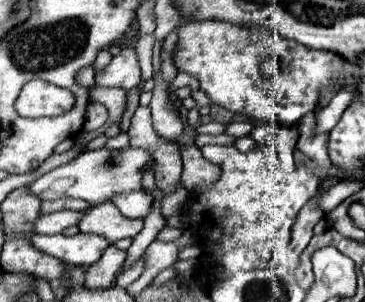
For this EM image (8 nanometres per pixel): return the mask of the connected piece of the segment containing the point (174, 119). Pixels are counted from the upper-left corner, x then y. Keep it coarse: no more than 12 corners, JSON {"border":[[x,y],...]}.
{"border":[[154,76],[150,102],[154,128],[168,140],[184,132],[182,120],[168,108],[164,78]]}

